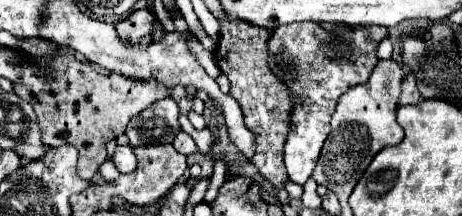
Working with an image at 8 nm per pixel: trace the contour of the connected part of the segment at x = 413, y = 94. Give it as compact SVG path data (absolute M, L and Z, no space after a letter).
M408 73L402 81L402 93L400 93L400 99L398 99L398 105L408 105L408 103L418 103L422 97L418 93L418 87L416 87L416 79L412 73Z

